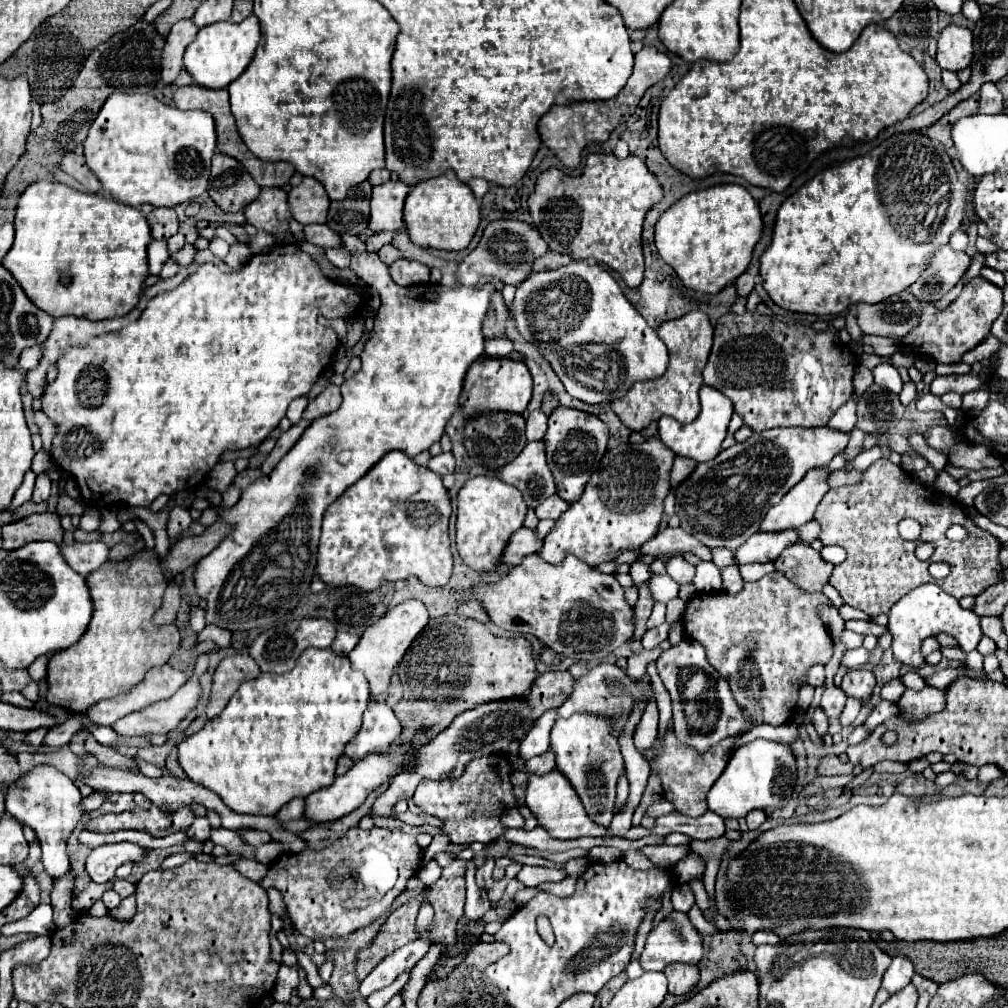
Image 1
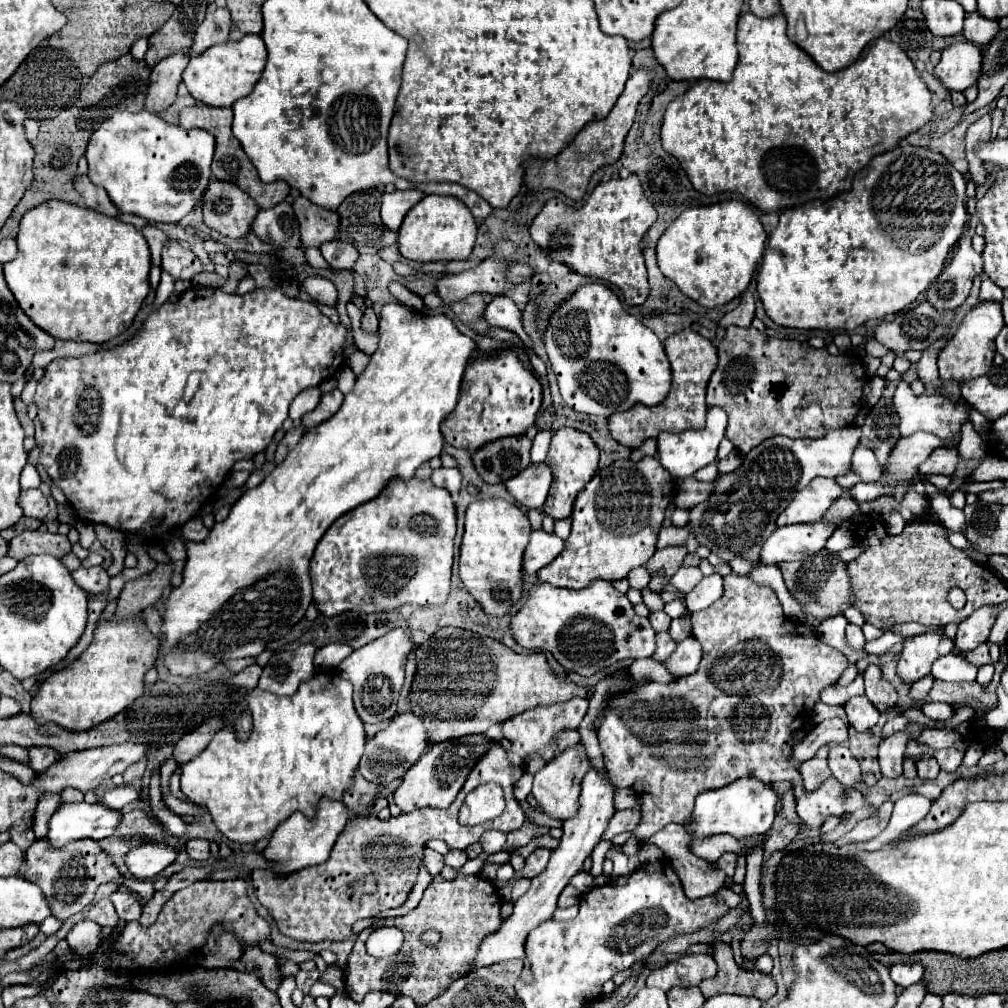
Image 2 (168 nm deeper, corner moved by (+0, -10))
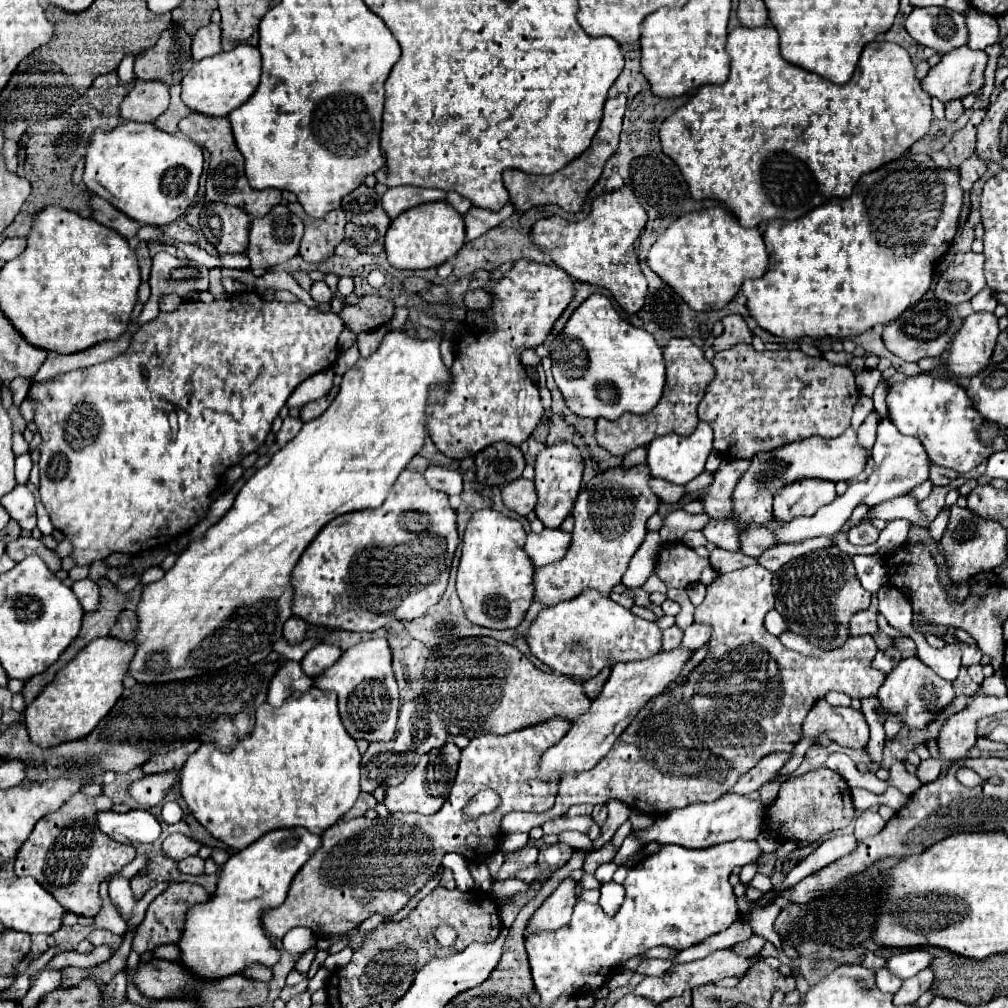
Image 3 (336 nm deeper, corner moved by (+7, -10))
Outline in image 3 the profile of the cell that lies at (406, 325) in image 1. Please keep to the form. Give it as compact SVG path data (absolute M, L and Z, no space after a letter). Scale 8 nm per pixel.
M387 331L379 349L375 353L371 353L367 359L359 359L345 375L343 375L343 383L341 389L335 397L335 401L331 403L331 407L319 417L313 419L311 423L305 423L301 427L301 431L297 433L295 439L291 439L281 451L277 451L271 461L259 469L237 493L233 507L225 513L225 517L215 523L203 537L191 541L187 545L187 549L179 555L177 563L165 573L165 577L161 581L149 583L143 589L141 595L141 603L137 607L137 617L139 617L139 629L137 629L137 653L131 661L129 673L139 681L139 683L165 683L165 681L179 681L179 679L191 679L195 675L203 675L207 671L217 671L219 667L227 667L235 661L239 661L241 657L247 657L249 653L257 653L267 649L269 645L273 645L277 639L283 637L283 625L285 621L293 615L291 611L291 603L293 603L293 587L291 587L291 573L301 557L301 553L305 551L305 547L315 539L315 535L325 527L327 521L333 521L335 517L343 515L343 513L351 513L357 509L375 509L379 505L383 505L383 501L387 499L389 489L393 487L395 479L399 477L399 473L407 467L407 463L423 449L425 437L427 437L427 399L433 387L443 387L449 389L451 387L451 373L445 367L443 359L441 359L441 351L439 351L439 341L437 339L419 339L417 335L409 335L405 331Z

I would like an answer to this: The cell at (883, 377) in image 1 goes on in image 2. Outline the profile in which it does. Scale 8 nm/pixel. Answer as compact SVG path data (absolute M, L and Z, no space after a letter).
M900 381L896 387L896 393L892 397L894 401L894 409L900 417L900 435L912 435L916 431L926 431L926 433L934 433L936 437L940 437L946 445L958 443L960 441L960 429L966 421L970 421L970 407L968 403L958 403L952 401L948 397L944 397L942 393L928 393L924 391L922 395L914 395L910 385Z

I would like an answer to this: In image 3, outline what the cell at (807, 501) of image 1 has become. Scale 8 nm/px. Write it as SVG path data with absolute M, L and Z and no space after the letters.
M799 479L791 487L783 487L775 495L773 513L779 521L791 521L799 515L815 515L815 511L835 499L835 483L825 479Z

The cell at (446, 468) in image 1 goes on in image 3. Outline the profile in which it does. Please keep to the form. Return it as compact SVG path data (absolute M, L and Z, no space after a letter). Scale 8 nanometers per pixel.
M429 465L425 471L425 479L431 489L443 491L447 495L459 495L463 491L463 477L459 471Z

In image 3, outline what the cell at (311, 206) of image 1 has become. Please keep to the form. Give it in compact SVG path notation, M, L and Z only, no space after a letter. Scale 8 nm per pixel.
M289 203L289 209L303 221L305 233L299 247L299 255L305 261L319 263L333 255L333 249L337 243L343 241L343 227L347 223L347 217L343 215L343 209L335 209L327 213L323 219L309 217L301 203Z

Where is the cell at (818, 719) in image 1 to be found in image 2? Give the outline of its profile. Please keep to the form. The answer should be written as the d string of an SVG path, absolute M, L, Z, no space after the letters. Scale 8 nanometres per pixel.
M820 747L816 757L802 763L802 785L804 785L804 791L812 793L816 789L820 789L820 785L832 777L830 773L830 767L828 767L828 747Z

